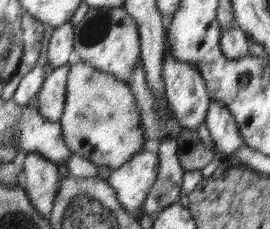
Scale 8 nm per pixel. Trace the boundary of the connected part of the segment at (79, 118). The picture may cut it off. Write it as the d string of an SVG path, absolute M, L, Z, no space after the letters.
M82 60L70 66L66 104L59 120L67 147L97 166L121 168L144 149L145 143L140 109L130 87Z

